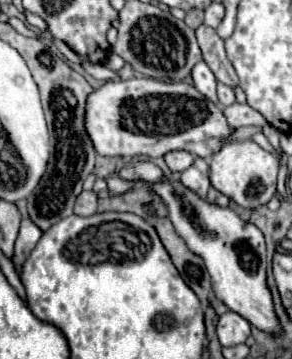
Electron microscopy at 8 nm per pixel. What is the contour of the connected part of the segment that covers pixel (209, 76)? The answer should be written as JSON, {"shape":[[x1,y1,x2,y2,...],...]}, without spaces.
{"shape":[[205,61,197,63,197,65,193,67,193,73,191,73,191,75,193,75,193,83,195,83,195,87,199,89,199,93,201,93,203,97,211,99,215,105,221,105,219,99,217,99,217,93,215,93,217,81,215,81,215,75,211,73,211,69,207,67,207,63,205,63]]}

